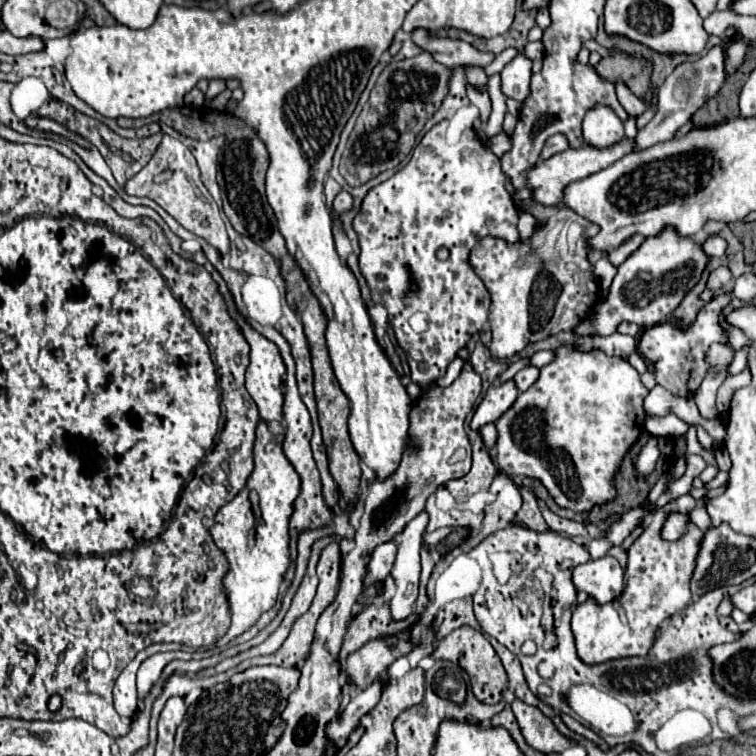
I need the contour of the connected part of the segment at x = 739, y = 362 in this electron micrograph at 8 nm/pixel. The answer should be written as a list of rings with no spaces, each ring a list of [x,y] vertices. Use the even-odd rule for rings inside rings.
[[[742,347],[740,351],[736,351],[736,357],[734,357],[728,373],[730,373],[730,375],[738,375],[738,373],[742,373],[744,369],[746,369],[746,347]]]

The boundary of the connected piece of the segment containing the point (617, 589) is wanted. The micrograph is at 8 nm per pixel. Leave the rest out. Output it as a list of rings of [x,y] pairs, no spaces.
[[[612,555],[590,559],[574,569],[574,585],[600,605],[616,599],[624,589],[624,569]]]

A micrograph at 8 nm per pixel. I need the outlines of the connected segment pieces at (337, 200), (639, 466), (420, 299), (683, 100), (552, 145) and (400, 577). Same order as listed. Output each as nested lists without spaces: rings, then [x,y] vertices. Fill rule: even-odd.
[[[340,191],[340,193],[334,197],[334,203],[332,203],[332,207],[334,207],[338,213],[344,213],[344,211],[348,211],[348,209],[352,207],[352,197],[350,197],[350,193],[346,193],[346,191]]]
[[[650,437],[650,441],[642,447],[642,451],[638,453],[638,457],[634,459],[634,467],[636,467],[636,473],[642,475],[642,477],[648,477],[656,463],[658,463],[658,457],[660,457],[660,449],[658,449],[658,443],[654,437]]]
[[[448,119],[436,123],[428,133],[424,133],[420,143],[414,147],[408,165],[370,189],[362,199],[360,213],[352,221],[360,245],[360,271],[366,277],[370,291],[380,293],[380,303],[388,311],[388,321],[394,329],[396,341],[406,353],[412,371],[410,379],[424,389],[446,373],[446,367],[470,341],[472,333],[482,331],[488,321],[490,293],[486,293],[482,279],[470,265],[472,247],[486,235],[502,237],[506,241],[518,239],[518,213],[504,187],[506,177],[500,169],[500,157],[496,157],[488,145],[478,139],[472,127],[466,129],[462,139],[454,145],[446,141],[446,129]],[[440,247],[450,251],[446,261],[436,257]]]
[[[720,45],[712,47],[704,57],[700,57],[698,61],[690,61],[690,63],[680,63],[672,75],[662,83],[660,91],[658,91],[658,111],[654,115],[654,119],[638,131],[636,135],[636,151],[638,149],[646,149],[650,145],[656,145],[660,141],[668,141],[676,135],[676,131],[706,103],[710,101],[718,89],[724,83],[724,49]]]
[[[554,135],[550,141],[546,141],[546,147],[542,151],[542,159],[550,159],[556,153],[562,153],[568,147],[568,139],[564,135]]]
[[[422,511],[418,517],[414,517],[414,521],[410,521],[410,525],[406,525],[402,537],[396,537],[396,541],[400,543],[392,571],[396,593],[390,599],[394,619],[406,619],[414,609],[420,579],[420,547],[426,525],[428,513]]]

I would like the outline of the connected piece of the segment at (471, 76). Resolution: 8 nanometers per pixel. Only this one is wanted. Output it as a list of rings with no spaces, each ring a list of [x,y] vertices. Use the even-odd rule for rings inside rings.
[[[466,65],[466,67],[464,67],[464,75],[466,75],[468,83],[476,85],[478,89],[482,89],[482,85],[486,85],[486,73],[482,71],[482,67],[476,67],[476,65]]]

